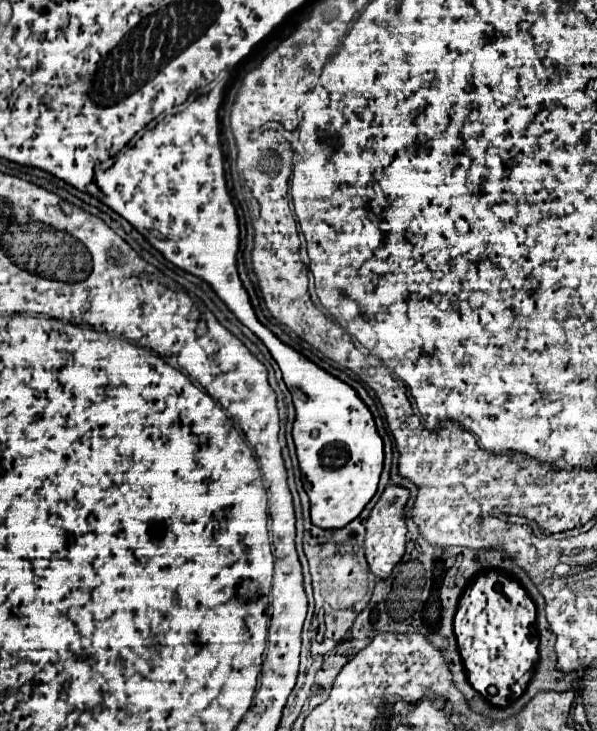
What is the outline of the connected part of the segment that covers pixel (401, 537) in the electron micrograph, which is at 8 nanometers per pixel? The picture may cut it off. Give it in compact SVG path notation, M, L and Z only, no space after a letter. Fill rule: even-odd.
M387 485L383 495L379 497L377 505L373 507L369 519L367 519L367 535L365 535L365 557L371 567L371 573L377 579L387 579L393 571L393 567L403 559L405 555L405 535L407 525L403 517L405 503L409 499L409 491L397 485Z

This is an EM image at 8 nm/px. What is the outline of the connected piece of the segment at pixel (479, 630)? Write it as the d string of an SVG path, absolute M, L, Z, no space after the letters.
M503 571L479 573L469 583L459 601L459 609L455 615L455 639L459 643L459 655L463 659L467 679L475 687L475 691L481 693L495 707L509 707L517 697L521 697L535 673L539 661L539 633L535 617L535 605L529 599L527 591L519 585L519 581L515 581L511 575L505 575Z

